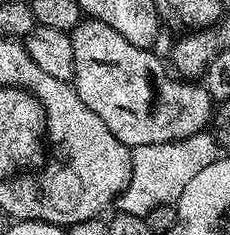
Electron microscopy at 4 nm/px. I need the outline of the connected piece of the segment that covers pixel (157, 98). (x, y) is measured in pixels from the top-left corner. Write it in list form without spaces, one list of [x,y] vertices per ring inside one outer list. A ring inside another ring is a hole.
[[[84,17],[70,32],[73,44],[73,85],[77,96],[85,100],[85,108],[93,108],[101,120],[105,120],[105,128],[121,140],[128,148],[141,145],[165,144],[166,142],[185,140],[186,137],[204,132],[208,129],[213,103],[202,84],[191,80],[180,80],[158,58],[151,48],[134,46],[121,36],[121,32],[113,32],[109,24],[96,18]]]

